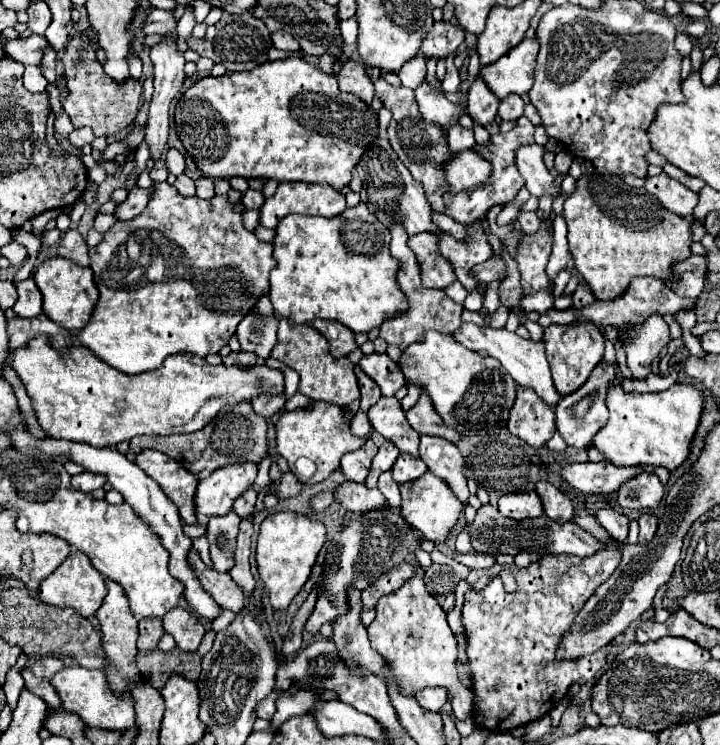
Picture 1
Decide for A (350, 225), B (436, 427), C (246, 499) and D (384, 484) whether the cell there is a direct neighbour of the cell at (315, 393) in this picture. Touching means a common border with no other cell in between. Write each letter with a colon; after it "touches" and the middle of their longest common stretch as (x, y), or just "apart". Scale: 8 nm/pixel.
A: touches (294, 323)
B: apart
C: apart
D: apart

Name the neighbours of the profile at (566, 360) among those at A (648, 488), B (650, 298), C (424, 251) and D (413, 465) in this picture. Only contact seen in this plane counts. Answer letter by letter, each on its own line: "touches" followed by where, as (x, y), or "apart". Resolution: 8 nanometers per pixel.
A: apart
B: touches (573, 322)
C: apart
D: apart

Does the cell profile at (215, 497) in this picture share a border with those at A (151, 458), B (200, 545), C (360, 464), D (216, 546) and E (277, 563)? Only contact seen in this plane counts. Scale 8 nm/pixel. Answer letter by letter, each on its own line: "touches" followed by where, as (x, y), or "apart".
A: touches (193, 500)
B: apart
C: apart
D: touches (220, 515)
E: apart

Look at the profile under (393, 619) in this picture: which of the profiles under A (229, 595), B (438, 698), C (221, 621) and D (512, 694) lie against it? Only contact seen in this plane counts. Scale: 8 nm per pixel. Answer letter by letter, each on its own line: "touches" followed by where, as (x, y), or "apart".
A: apart
B: touches (434, 686)
C: apart
D: touches (472, 700)

